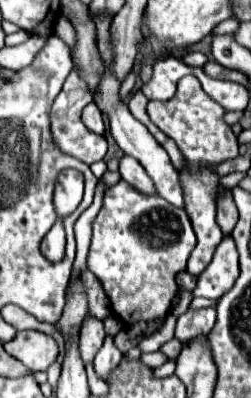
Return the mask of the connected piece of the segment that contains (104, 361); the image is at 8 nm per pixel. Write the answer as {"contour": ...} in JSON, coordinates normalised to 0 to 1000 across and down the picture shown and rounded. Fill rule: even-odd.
{"contour":[[[422,847],[406,877],[390,882],[390,892],[375,902],[375,932],[382,932],[390,952],[430,957],[446,927],[462,927],[462,917],[478,917],[478,907],[486,907],[486,887],[454,872],[446,847]]]}

